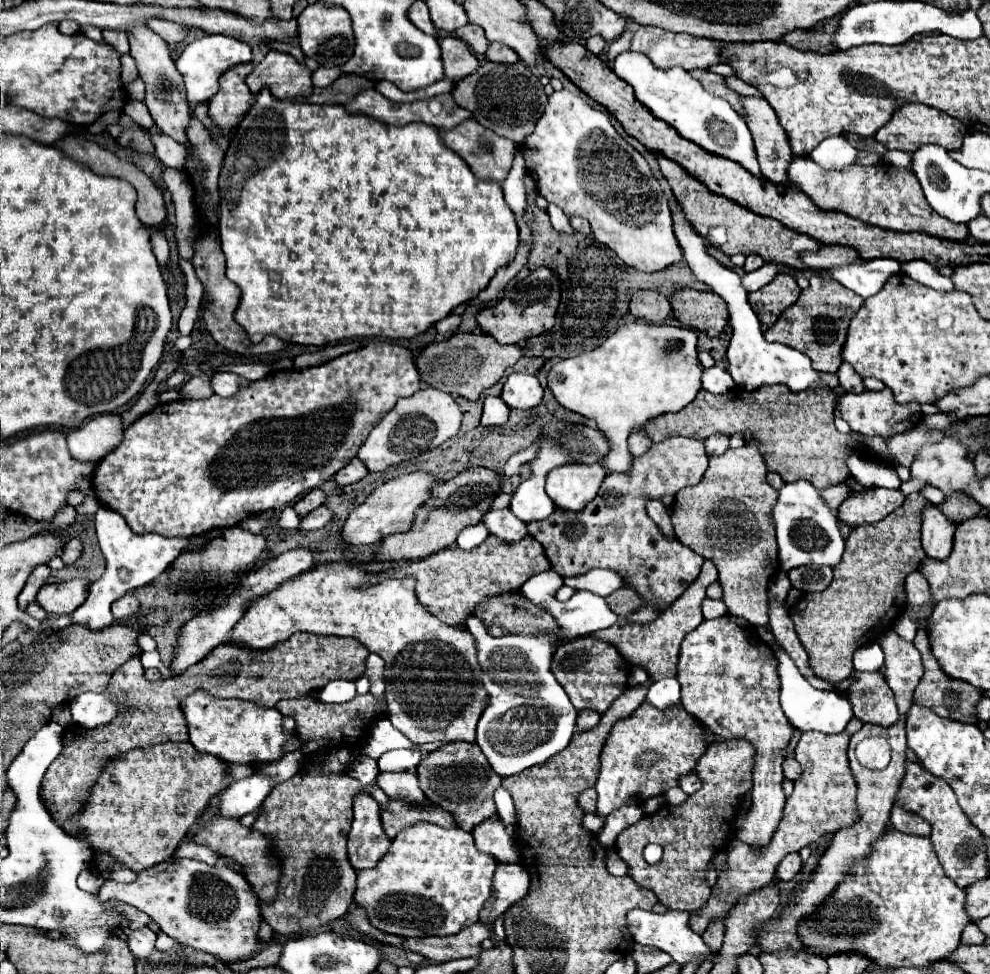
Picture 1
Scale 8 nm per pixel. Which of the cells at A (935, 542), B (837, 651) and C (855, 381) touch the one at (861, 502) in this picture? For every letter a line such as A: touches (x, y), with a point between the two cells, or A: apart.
A: apart
B: touches (883, 517)
C: apart

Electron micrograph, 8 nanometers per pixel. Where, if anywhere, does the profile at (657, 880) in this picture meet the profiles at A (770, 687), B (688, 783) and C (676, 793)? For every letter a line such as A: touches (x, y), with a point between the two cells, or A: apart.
A: touches (755, 755)
B: touches (699, 780)
C: touches (676, 804)

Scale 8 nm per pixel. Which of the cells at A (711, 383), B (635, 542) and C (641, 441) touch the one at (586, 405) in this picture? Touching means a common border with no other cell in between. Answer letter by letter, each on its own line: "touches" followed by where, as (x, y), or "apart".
A: touches (700, 377)
B: touches (623, 471)
C: touches (627, 444)

